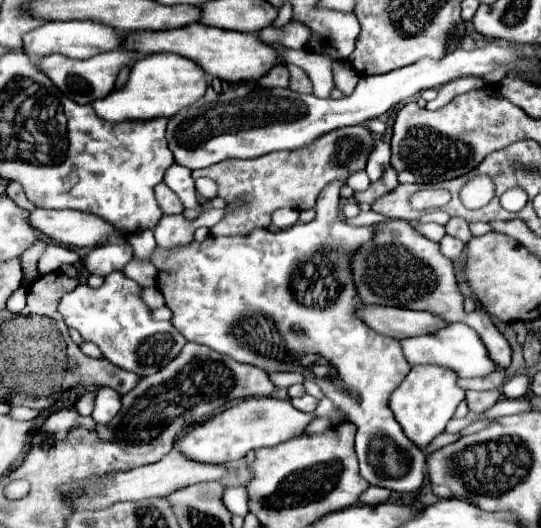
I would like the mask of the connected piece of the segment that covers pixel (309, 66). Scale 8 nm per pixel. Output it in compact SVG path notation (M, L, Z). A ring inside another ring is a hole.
M273 44L273 46L279 50L279 54L283 54L285 62L295 64L309 74L309 78L313 82L313 94L317 98L329 98L331 90L335 88L335 82L333 82L335 60L333 58L327 58L323 54L305 52L305 50L291 50L281 44Z

